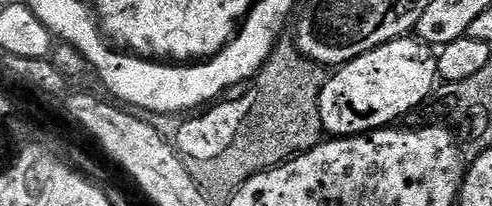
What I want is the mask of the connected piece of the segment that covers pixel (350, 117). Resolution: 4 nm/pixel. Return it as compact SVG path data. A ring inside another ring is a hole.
M403 38L388 42L376 50L360 54L360 58L341 65L335 72L338 73L335 76L333 73L327 79L324 90L318 99L322 127L334 138L361 136L364 132L375 132L377 128L391 127L395 122L401 121L398 120L401 116L406 116L413 108L420 107L426 99L427 103L436 88L434 80L439 79L438 58L435 49L417 38Z

